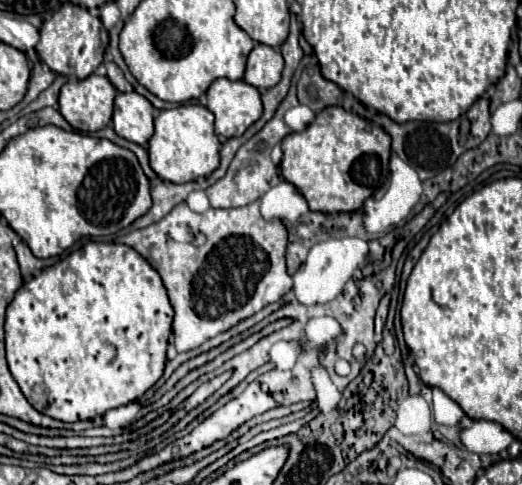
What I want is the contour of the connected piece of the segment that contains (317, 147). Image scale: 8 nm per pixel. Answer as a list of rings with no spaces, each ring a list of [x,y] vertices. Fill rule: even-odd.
[[[340,106],[324,108],[304,132],[288,134],[282,140],[282,152],[280,174],[298,188],[312,212],[358,212],[388,180],[390,136],[380,126],[372,126]]]

